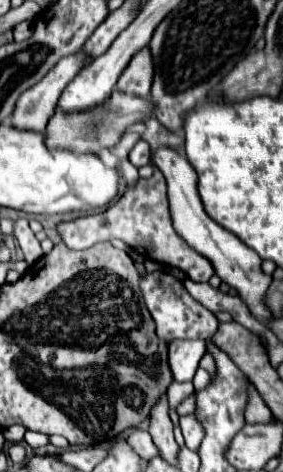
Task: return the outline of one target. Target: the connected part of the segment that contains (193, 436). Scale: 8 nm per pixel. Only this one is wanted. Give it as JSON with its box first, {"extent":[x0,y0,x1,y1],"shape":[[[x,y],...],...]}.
{"extent":[181,413,205,451],"shape":[[[195,413],[181,417],[181,431],[183,431],[183,437],[185,437],[185,445],[191,451],[197,451],[197,447],[199,447],[199,443],[201,443],[205,433],[203,433],[203,425],[195,417]]]}

